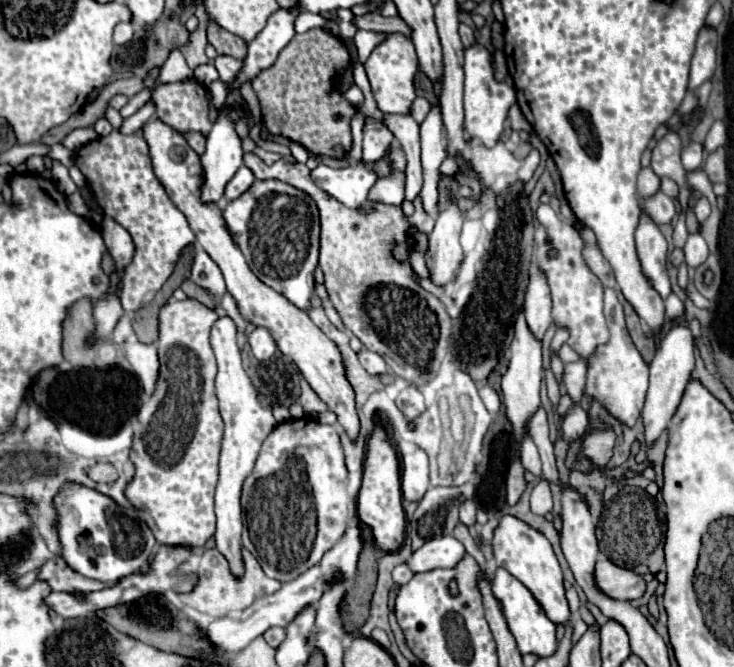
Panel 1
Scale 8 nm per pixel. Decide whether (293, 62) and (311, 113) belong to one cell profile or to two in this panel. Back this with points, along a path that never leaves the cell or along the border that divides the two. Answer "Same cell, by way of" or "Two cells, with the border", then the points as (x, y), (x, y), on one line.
Same cell, by way of (302, 89)

